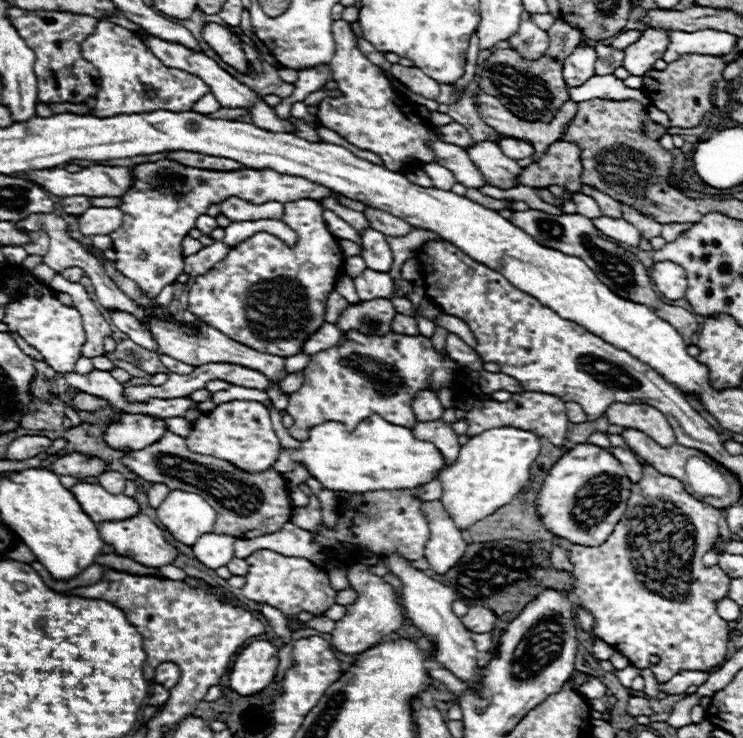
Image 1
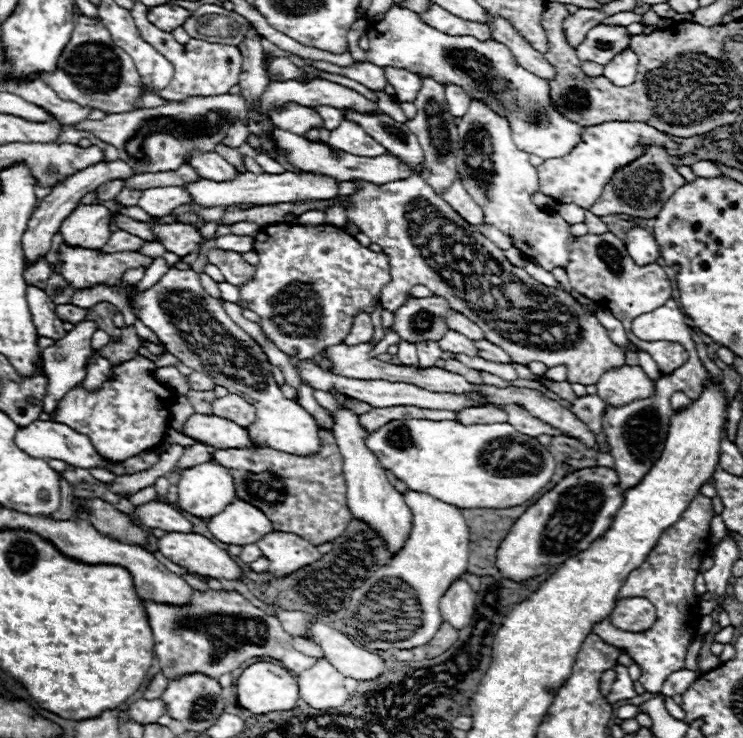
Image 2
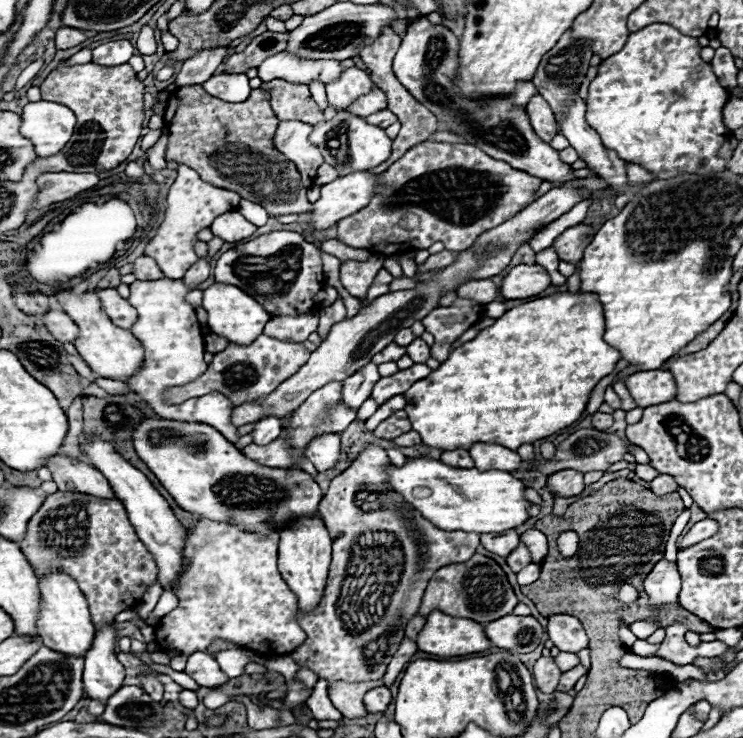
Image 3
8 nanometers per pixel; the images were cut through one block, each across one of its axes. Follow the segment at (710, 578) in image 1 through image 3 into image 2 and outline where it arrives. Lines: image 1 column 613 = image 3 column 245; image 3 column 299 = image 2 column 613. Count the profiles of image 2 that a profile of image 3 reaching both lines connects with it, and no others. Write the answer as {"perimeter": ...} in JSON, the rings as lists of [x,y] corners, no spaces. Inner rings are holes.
{"perimeter":[[[698,494],[690,502],[690,506],[684,510],[680,520],[660,534],[660,540],[652,548],[648,560],[640,568],[636,568],[632,574],[628,574],[628,580],[622,584],[616,596],[616,602],[630,596],[640,596],[654,604],[656,622],[652,628],[644,632],[624,632],[620,628],[612,628],[610,618],[604,618],[592,626],[592,632],[600,636],[606,644],[612,644],[632,656],[632,660],[642,670],[642,676],[638,682],[646,688],[646,692],[658,694],[666,678],[672,672],[684,668],[688,646],[698,636],[696,630],[702,616],[696,600],[698,596],[694,592],[694,578],[698,574],[700,560],[706,556],[704,550],[708,548],[710,520],[712,520],[712,500]]]}

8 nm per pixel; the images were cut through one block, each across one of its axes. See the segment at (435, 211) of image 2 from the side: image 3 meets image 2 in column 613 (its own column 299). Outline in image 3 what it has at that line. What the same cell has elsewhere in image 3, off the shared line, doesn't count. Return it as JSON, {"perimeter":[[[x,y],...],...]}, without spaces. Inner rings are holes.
{"perimeter":[[[260,334],[248,346],[238,346],[230,342],[222,352],[214,354],[208,370],[198,380],[186,386],[168,388],[164,392],[164,400],[168,404],[178,404],[188,398],[198,398],[210,392],[222,392],[236,408],[238,404],[248,404],[274,392],[274,388],[278,388],[278,384],[282,384],[286,376],[292,376],[294,372],[298,372],[298,368],[302,368],[302,364],[306,364],[308,358],[310,358],[310,352],[306,350],[304,342],[282,342],[266,334]]]}

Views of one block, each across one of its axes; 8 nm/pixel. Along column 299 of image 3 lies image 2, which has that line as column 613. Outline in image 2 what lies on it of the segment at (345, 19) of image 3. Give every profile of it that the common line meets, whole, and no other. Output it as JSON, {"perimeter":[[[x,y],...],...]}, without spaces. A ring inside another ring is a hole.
{"perimeter":[[[598,24],[596,28],[588,30],[584,42],[576,48],[576,56],[580,56],[580,62],[596,60],[598,64],[608,64],[618,52],[626,48],[628,48],[626,28]]]}

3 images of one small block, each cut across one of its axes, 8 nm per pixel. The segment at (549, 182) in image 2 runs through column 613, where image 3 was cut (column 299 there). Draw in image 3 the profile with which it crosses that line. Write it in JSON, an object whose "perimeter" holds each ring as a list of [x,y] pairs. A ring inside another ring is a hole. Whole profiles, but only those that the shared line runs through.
{"perimeter":[[[288,120],[288,122],[278,124],[276,134],[272,138],[274,148],[278,152],[282,152],[298,168],[302,184],[306,188],[312,188],[314,178],[316,178],[316,170],[324,164],[322,154],[308,140],[310,132],[312,132],[310,124],[304,124],[298,120]]]}

